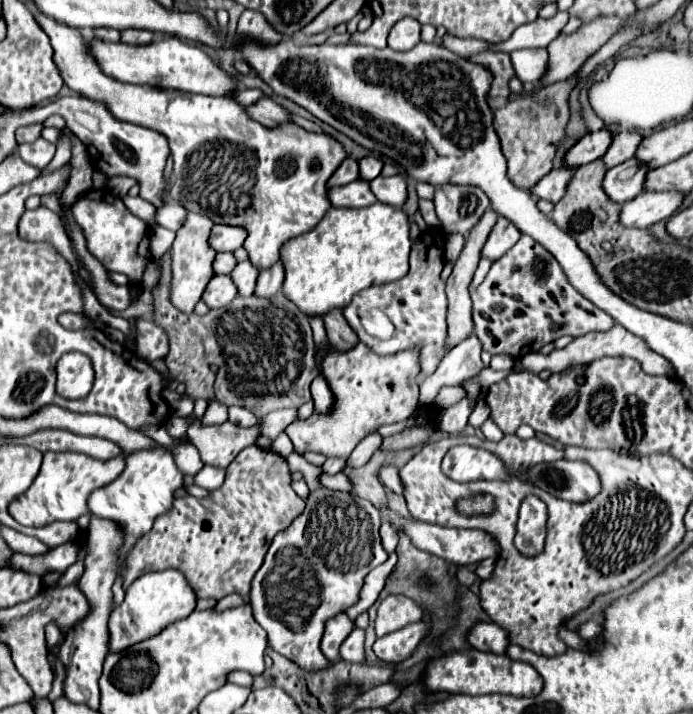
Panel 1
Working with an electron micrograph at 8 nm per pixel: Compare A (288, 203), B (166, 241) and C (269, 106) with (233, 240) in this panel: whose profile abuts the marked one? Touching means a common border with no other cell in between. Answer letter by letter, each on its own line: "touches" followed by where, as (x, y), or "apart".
A: touches (238, 227)
B: apart
C: apart

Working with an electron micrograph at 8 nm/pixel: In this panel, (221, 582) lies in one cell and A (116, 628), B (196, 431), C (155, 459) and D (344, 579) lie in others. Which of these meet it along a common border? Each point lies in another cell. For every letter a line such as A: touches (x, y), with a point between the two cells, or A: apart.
A: touches (164, 570)
B: touches (238, 454)
C: touches (138, 542)
D: touches (270, 544)

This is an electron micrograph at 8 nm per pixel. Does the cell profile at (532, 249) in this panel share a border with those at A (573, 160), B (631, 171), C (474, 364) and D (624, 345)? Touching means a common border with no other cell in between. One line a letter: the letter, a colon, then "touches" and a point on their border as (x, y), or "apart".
A: apart
B: apart
C: touches (479, 339)
D: touches (596, 331)

